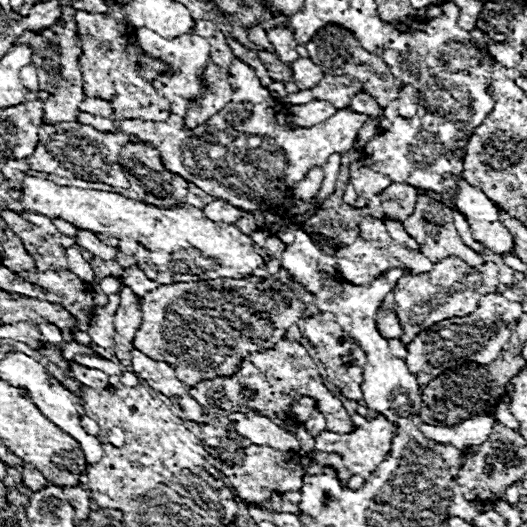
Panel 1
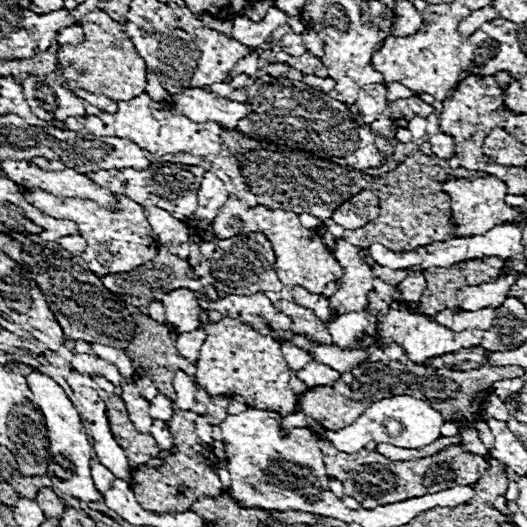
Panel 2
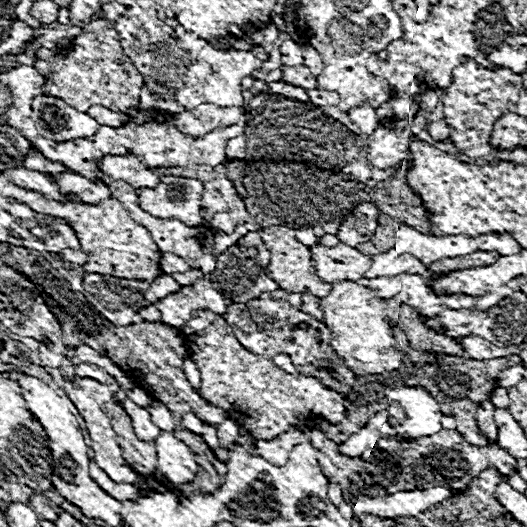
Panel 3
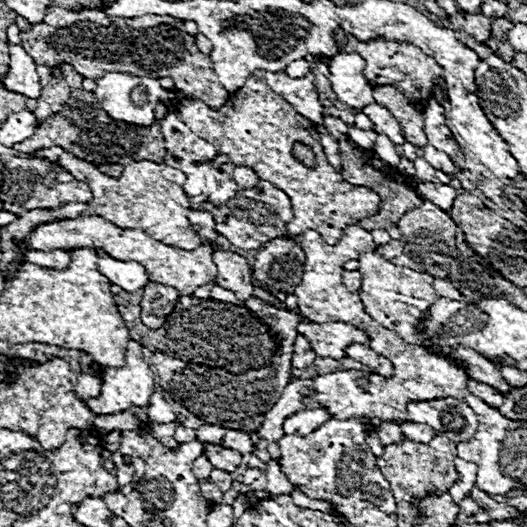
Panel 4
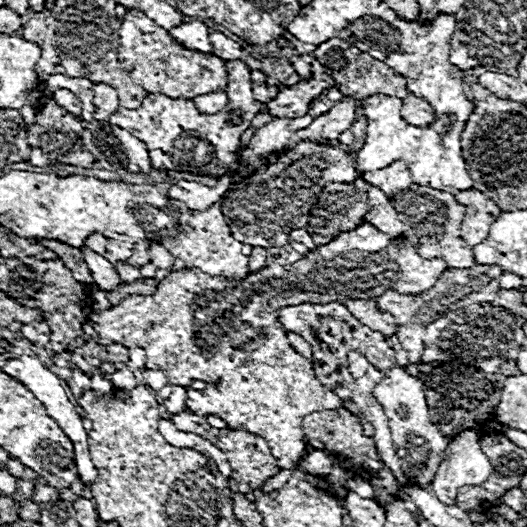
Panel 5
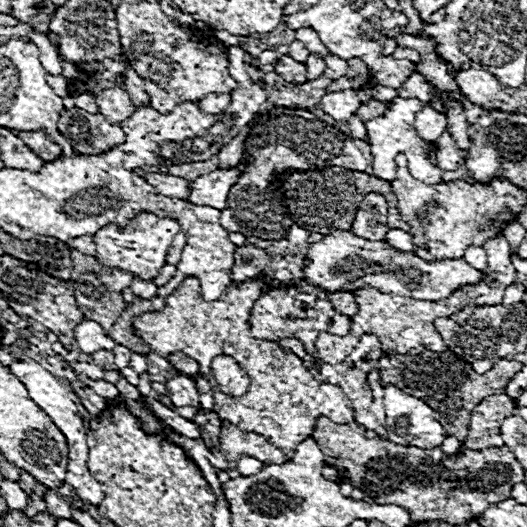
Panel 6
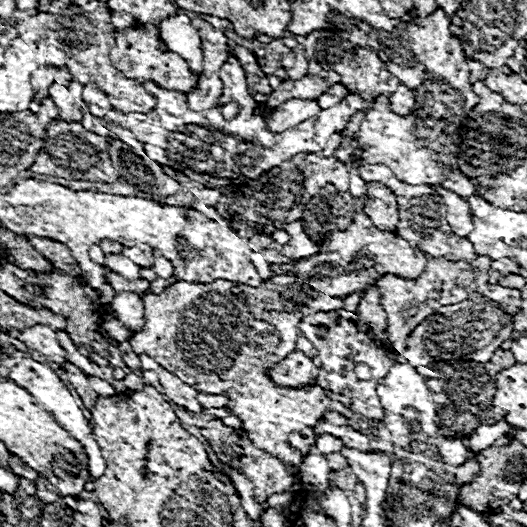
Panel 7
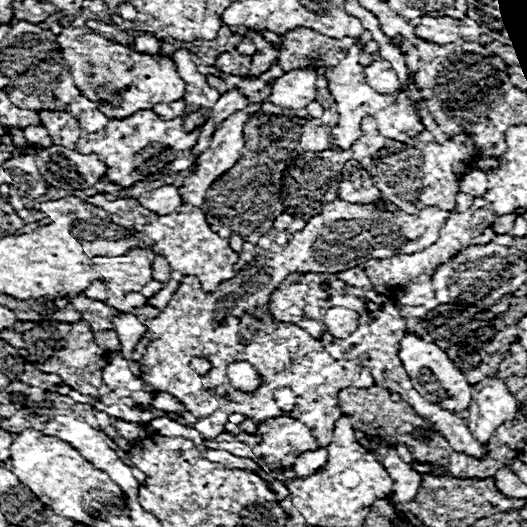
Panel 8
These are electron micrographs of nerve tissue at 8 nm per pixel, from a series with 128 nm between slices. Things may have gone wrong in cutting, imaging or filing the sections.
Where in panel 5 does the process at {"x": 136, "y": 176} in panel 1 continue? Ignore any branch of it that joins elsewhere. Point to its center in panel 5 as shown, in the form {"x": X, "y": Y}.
{"x": 121, "y": 153}

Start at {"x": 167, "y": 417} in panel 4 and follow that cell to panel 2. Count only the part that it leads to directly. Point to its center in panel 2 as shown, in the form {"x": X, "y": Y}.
{"x": 371, "y": 102}

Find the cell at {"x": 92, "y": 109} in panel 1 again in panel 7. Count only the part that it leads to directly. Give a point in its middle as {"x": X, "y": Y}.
{"x": 98, "y": 103}

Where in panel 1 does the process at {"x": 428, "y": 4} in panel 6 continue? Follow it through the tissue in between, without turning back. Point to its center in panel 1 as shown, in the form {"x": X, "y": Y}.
{"x": 470, "y": 12}

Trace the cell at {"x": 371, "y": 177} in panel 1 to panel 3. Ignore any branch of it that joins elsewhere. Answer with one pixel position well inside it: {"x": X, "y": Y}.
{"x": 493, "y": 199}

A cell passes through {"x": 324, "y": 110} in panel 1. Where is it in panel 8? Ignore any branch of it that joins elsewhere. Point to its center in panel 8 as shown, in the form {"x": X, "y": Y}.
{"x": 228, "y": 145}

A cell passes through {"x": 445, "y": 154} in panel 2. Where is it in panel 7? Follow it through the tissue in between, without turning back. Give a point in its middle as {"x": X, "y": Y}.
{"x": 403, "y": 101}

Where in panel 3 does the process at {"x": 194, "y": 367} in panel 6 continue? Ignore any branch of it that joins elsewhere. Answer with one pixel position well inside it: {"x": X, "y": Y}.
{"x": 152, "y": 354}

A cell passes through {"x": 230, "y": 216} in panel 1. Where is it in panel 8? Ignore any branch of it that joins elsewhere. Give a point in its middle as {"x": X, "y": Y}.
{"x": 168, "y": 200}

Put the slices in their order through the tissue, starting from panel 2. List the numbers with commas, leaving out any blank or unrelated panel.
2, 3, 4, 6, 8, 5, 7, 1

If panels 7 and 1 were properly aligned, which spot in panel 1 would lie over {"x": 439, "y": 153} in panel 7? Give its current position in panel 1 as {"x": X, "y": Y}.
{"x": 447, "y": 159}

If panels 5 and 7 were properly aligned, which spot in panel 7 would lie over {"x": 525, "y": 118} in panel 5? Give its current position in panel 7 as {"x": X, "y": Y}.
{"x": 517, "y": 112}

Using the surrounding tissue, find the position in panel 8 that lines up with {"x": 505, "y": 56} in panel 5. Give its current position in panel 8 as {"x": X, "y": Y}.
{"x": 446, "y": 0}

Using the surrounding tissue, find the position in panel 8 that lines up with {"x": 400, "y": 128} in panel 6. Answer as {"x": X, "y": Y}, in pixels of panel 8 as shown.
{"x": 360, "y": 92}

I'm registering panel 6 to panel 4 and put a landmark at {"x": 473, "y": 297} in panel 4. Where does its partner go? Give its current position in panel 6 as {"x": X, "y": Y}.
{"x": 53, "y": 241}

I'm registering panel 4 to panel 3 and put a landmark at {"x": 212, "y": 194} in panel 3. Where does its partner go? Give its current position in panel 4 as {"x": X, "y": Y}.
{"x": 309, "y": 345}

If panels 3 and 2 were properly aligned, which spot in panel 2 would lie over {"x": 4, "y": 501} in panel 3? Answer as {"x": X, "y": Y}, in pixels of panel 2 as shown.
{"x": 6, "y": 491}

